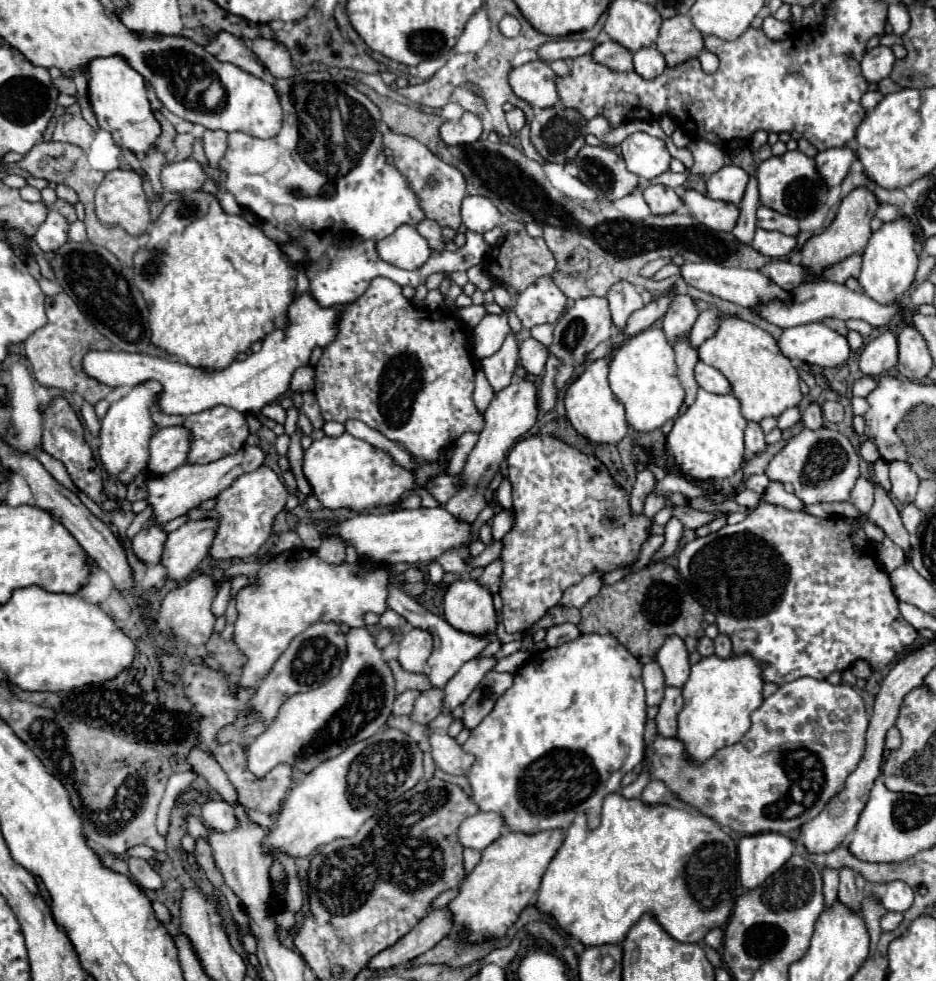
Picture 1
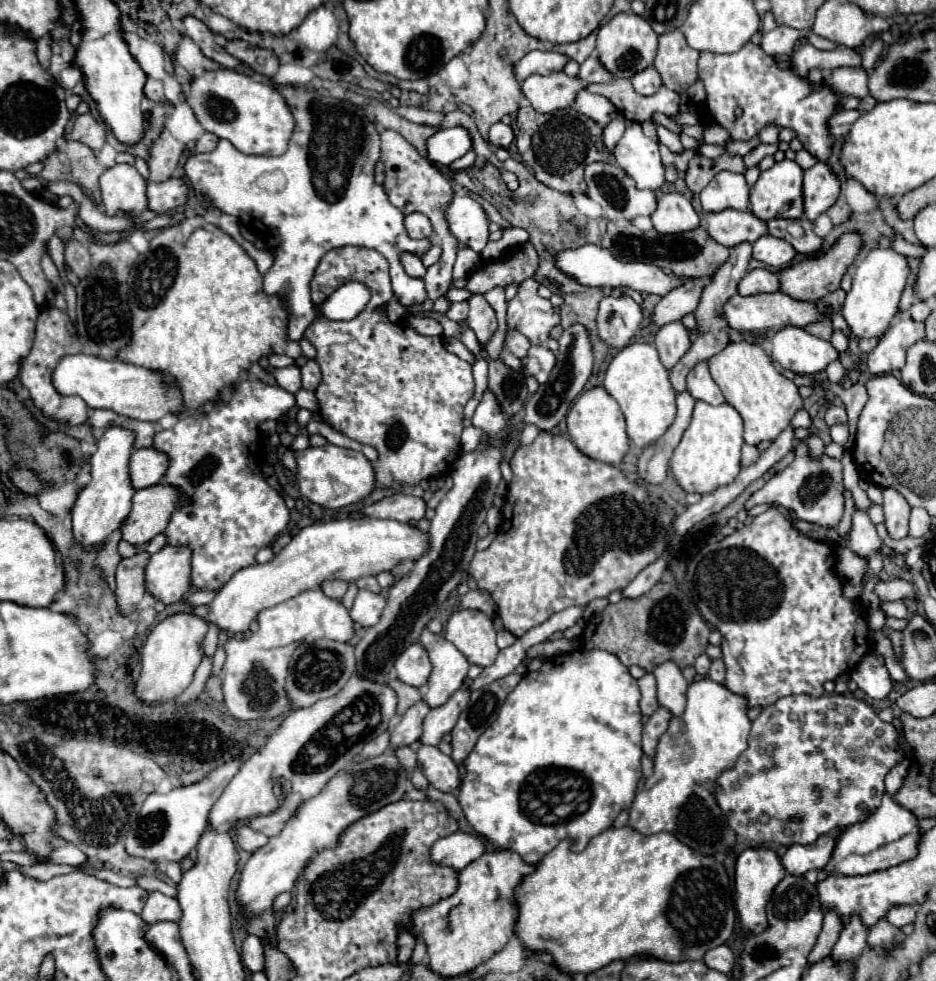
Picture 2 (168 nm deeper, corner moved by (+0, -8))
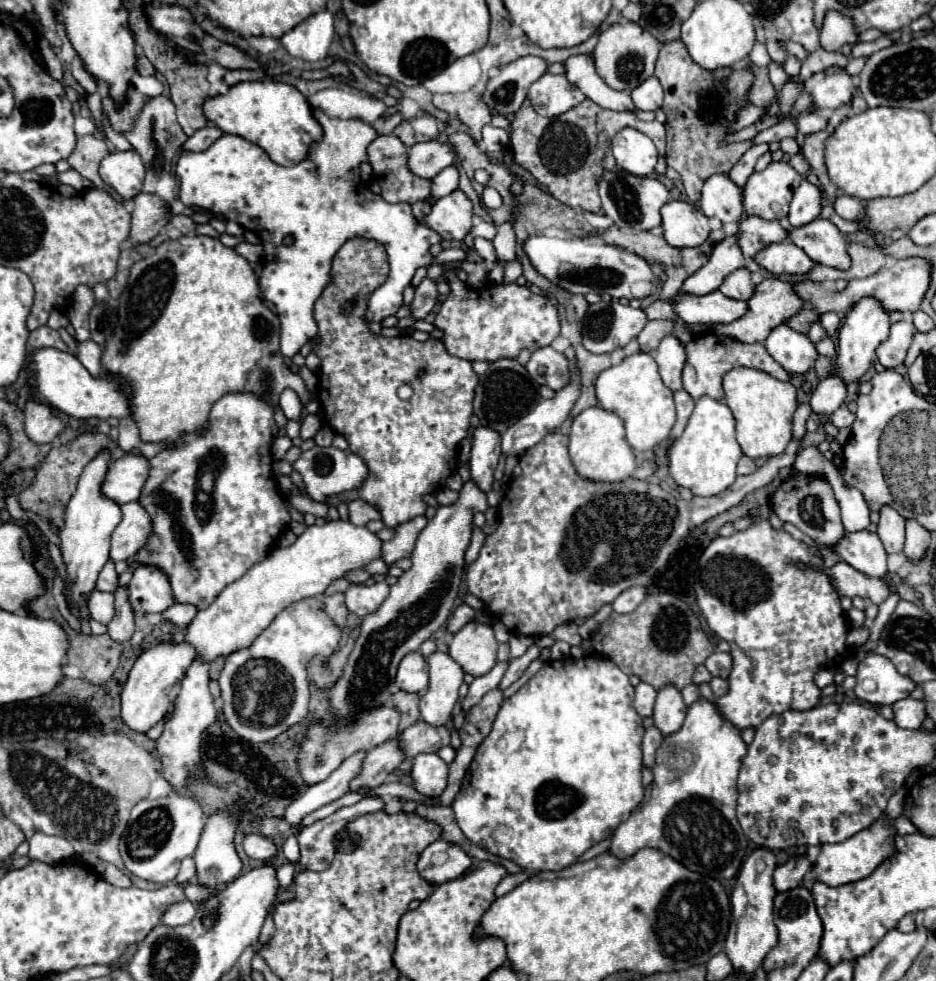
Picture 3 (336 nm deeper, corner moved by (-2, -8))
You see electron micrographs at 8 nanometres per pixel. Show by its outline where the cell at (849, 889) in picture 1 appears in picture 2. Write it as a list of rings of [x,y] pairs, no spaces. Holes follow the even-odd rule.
[[[851,915],[851,919],[843,925],[843,931],[833,947],[833,959],[837,961],[853,961],[867,945],[867,933],[863,919],[859,915]]]

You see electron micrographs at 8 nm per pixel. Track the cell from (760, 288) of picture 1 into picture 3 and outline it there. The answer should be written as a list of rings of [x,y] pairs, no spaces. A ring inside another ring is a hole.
[[[531,235],[523,243],[523,251],[539,275],[549,279],[553,285],[563,287],[569,293],[587,295],[593,291],[593,293],[611,295],[617,299],[621,297],[643,299],[659,291],[657,287],[659,279],[653,273],[651,265],[639,255],[627,249],[621,249],[617,245],[605,245],[605,243],[579,239],[579,237],[555,239],[555,237],[545,237],[545,235]]]

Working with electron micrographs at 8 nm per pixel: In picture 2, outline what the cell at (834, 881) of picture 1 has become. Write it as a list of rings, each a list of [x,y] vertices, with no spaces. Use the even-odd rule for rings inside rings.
[[[827,909],[825,921],[823,921],[823,931],[821,931],[821,935],[817,939],[817,945],[813,947],[813,951],[809,955],[809,963],[815,963],[815,961],[827,957],[833,951],[833,945],[839,939],[841,929],[843,929],[841,915],[837,911],[833,911],[833,909]]]

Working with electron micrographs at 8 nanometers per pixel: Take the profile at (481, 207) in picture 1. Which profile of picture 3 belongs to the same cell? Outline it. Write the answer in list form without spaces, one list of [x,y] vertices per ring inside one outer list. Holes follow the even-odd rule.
[[[453,191],[451,195],[439,199],[431,213],[423,217],[423,225],[437,231],[441,239],[461,241],[473,227],[473,209],[471,201],[463,191]]]

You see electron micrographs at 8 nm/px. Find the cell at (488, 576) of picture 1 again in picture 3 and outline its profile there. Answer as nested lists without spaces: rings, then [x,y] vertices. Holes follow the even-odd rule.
[[[459,605],[455,611],[453,611],[453,615],[449,617],[449,623],[447,623],[447,633],[449,635],[453,635],[453,633],[457,633],[463,625],[467,625],[469,621],[473,621],[473,617],[475,617],[475,611],[469,607],[469,605]]]

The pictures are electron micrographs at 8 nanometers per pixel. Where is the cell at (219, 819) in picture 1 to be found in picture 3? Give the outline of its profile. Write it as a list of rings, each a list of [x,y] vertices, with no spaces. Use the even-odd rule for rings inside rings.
[[[247,835],[243,841],[243,849],[249,859],[261,861],[261,863],[271,863],[277,855],[275,843],[263,835]]]

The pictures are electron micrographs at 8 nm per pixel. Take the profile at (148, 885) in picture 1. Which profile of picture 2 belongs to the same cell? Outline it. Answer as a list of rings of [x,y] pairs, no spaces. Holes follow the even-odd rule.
[[[151,891],[147,895],[141,917],[149,925],[155,921],[177,921],[181,917],[181,907],[175,897],[167,897],[159,891]]]

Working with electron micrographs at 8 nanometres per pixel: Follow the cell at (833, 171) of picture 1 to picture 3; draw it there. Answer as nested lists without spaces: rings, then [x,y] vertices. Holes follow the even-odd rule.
[[[803,181],[795,191],[789,207],[789,225],[801,227],[811,221],[815,221],[821,213],[821,191],[811,185],[809,181]]]

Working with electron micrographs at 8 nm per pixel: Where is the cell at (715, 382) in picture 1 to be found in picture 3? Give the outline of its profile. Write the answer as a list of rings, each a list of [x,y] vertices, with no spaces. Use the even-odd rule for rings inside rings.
[[[707,333],[707,335],[699,335],[691,343],[687,343],[685,353],[687,353],[687,363],[685,363],[685,369],[683,369],[683,389],[693,399],[699,399],[699,397],[707,395],[711,399],[721,401],[723,399],[723,387],[721,387],[723,375],[727,371],[731,371],[733,367],[737,367],[737,365],[757,365],[759,371],[765,371],[765,373],[769,373],[771,377],[775,377],[779,381],[789,379],[789,373],[767,353],[763,343],[747,345],[747,343],[737,341],[737,339],[725,341],[725,339],[719,339],[713,333]]]

